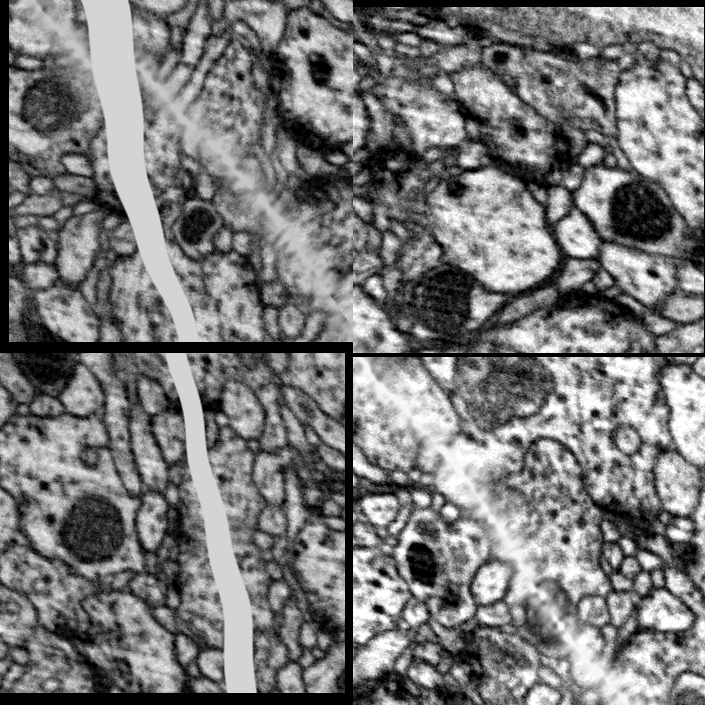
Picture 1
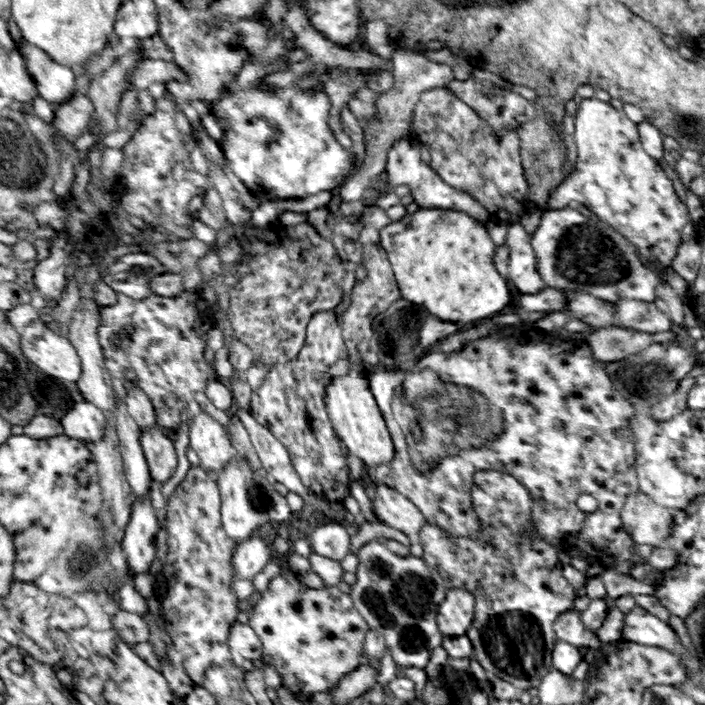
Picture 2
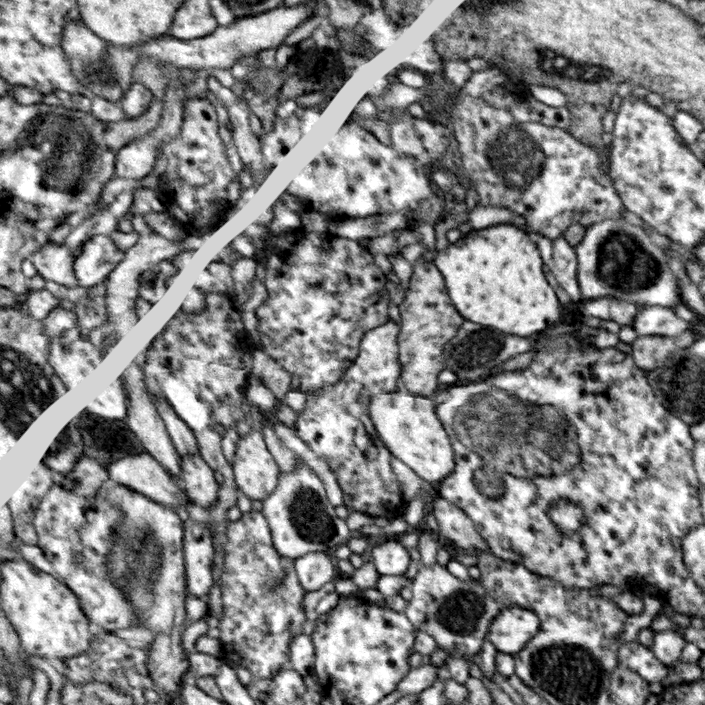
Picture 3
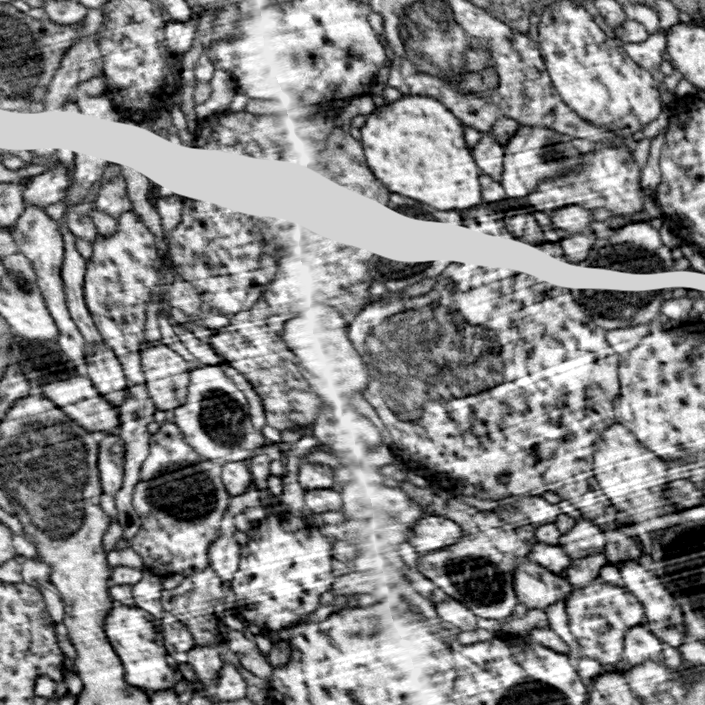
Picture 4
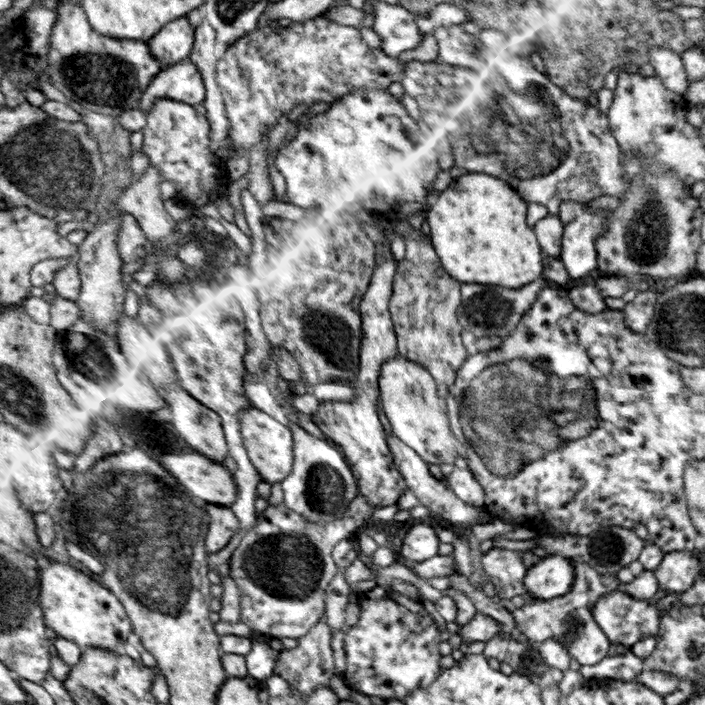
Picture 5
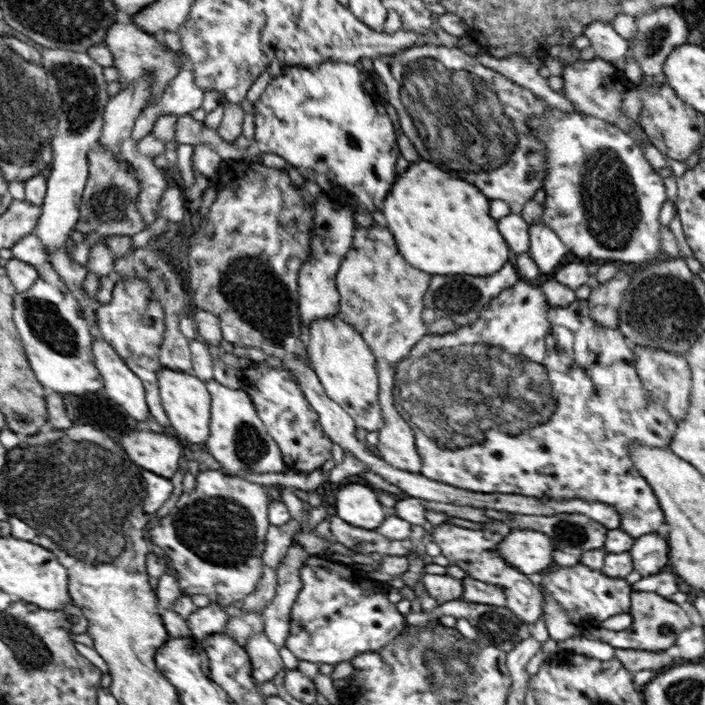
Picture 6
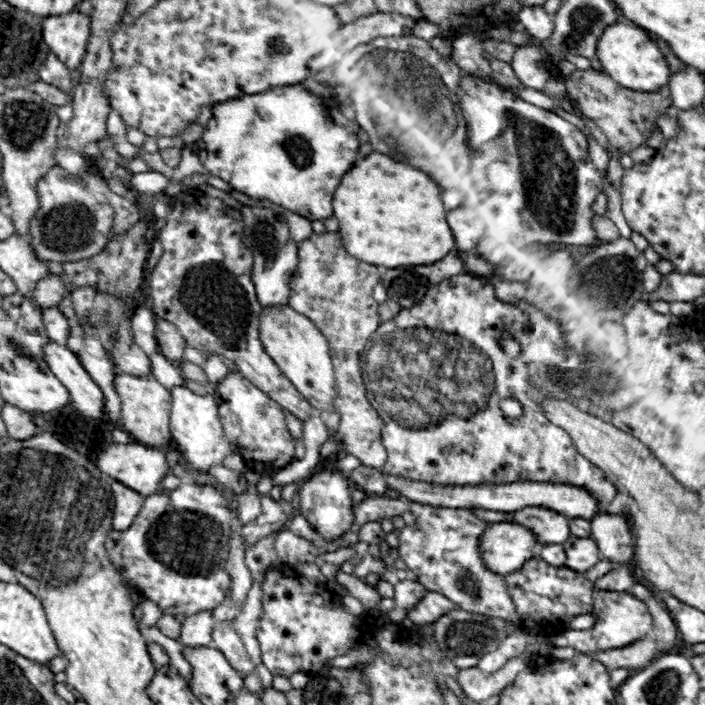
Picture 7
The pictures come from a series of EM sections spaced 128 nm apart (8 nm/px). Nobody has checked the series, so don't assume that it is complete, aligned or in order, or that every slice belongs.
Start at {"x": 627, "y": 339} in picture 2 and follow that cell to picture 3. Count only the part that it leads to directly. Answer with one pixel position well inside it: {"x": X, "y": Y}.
{"x": 648, "y": 352}

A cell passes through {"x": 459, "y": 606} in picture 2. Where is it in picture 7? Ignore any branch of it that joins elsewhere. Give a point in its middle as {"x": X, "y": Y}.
{"x": 505, "y": 548}

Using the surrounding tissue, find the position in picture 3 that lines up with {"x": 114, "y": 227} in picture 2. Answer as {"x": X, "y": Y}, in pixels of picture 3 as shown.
{"x": 154, "y": 224}

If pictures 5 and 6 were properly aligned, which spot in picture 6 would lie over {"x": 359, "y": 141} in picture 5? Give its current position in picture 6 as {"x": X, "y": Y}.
{"x": 326, "y": 98}

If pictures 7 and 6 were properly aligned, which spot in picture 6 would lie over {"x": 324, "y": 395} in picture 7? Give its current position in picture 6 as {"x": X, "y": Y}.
{"x": 360, "y": 403}

